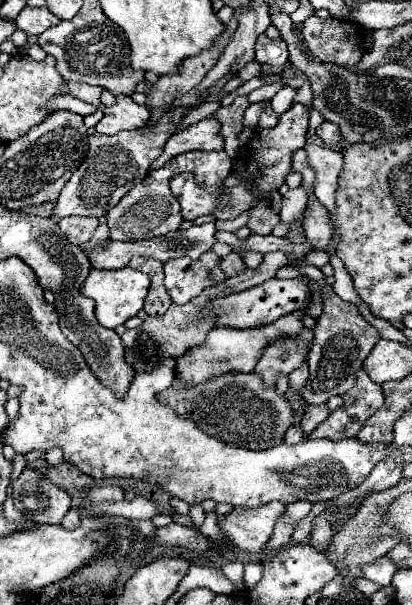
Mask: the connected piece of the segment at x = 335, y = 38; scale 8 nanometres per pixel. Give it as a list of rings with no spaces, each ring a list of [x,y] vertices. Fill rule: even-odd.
[[[309,16],[303,22],[303,44],[321,62],[331,62],[339,66],[355,66],[361,60],[357,44],[363,42],[361,30],[349,20],[339,18],[319,18]]]

